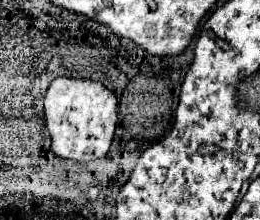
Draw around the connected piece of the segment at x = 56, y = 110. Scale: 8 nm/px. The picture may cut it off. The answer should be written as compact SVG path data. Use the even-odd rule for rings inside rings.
M57 77L45 95L45 125L51 135L51 151L57 157L81 163L101 159L107 155L115 135L117 97L91 79Z

